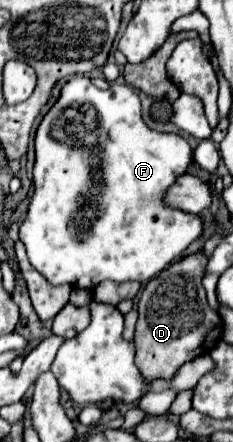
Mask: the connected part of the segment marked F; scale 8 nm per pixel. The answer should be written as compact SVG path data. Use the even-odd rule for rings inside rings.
M88 76L72 78L62 88L58 102L48 110L36 132L34 194L30 196L28 216L20 226L20 240L28 250L32 266L52 286L68 284L86 292L92 292L104 280L136 280L144 284L160 274L194 240L202 236L202 220L198 214L172 208L164 202L166 192L176 182L176 178L186 174L190 160L192 146L186 138L172 132L158 132L146 126L140 112L140 98L132 86L114 82L108 90L98 90ZM88 158L94 166L96 186L100 168L104 168L104 188L96 192L96 206L100 208L100 216L96 218L90 218L90 198L94 196L84 194L88 188L92 188L92 168L88 168Z

